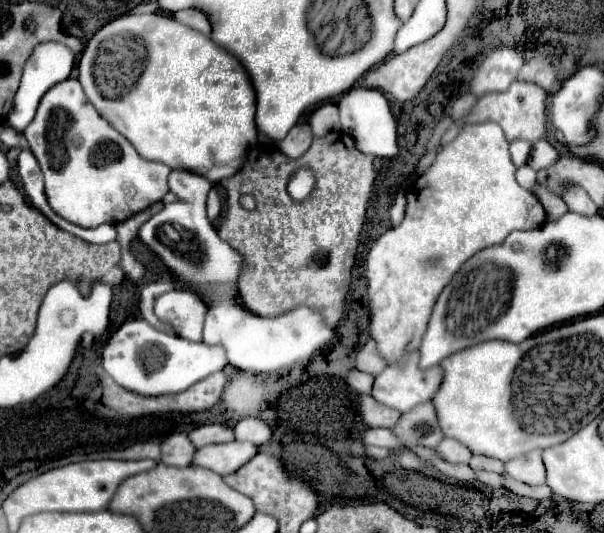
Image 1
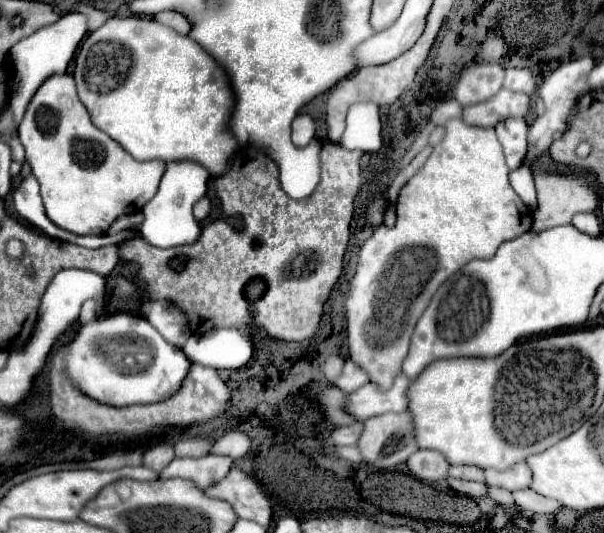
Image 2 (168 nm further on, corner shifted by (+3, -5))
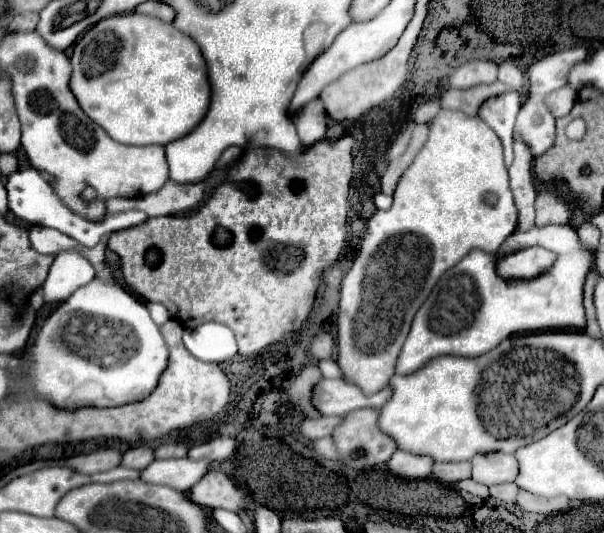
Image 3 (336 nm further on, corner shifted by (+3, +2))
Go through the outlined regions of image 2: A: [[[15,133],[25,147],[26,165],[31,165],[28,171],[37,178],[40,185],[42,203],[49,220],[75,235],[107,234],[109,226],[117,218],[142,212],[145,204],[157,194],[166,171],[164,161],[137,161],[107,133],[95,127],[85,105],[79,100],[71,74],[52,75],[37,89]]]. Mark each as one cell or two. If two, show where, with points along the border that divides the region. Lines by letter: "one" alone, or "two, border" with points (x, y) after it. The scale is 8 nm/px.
A: one

